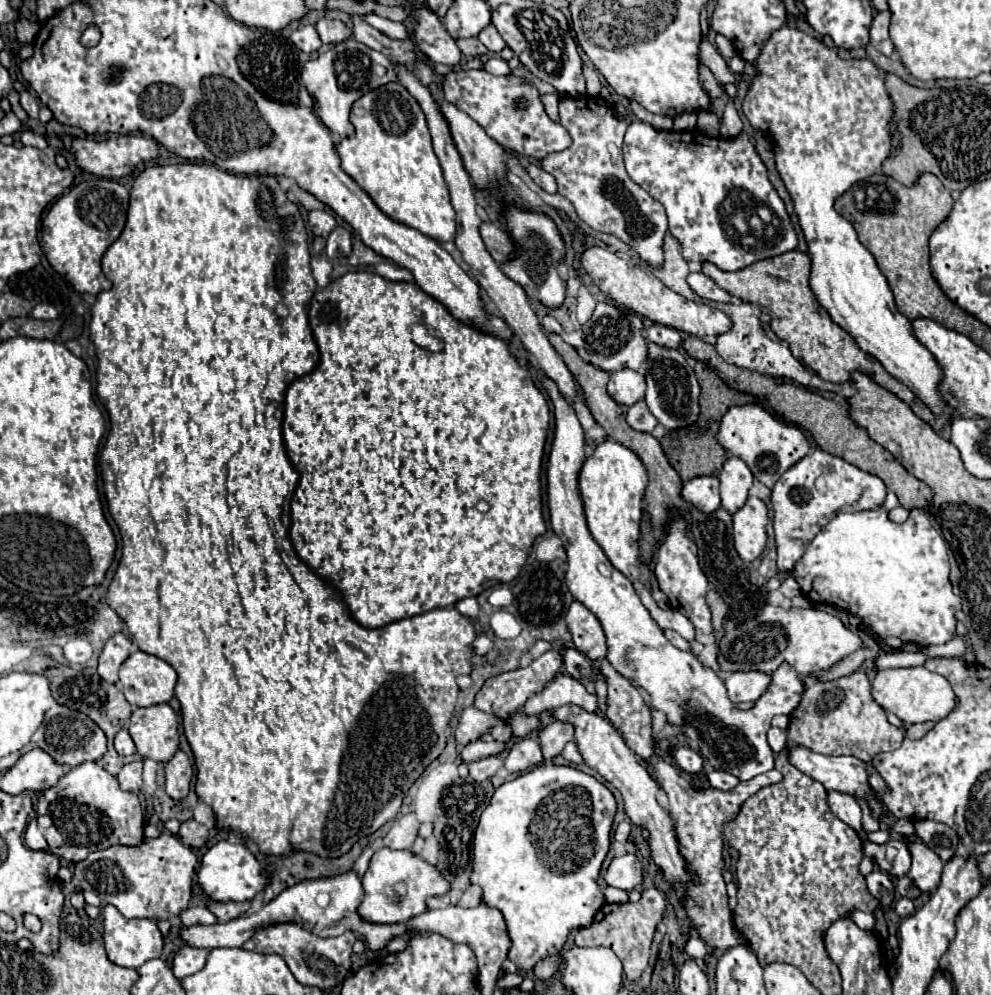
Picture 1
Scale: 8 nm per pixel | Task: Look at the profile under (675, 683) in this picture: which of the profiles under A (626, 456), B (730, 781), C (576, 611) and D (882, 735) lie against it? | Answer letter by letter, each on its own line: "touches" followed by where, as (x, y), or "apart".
A: touches (588, 528)
B: touches (728, 773)
C: touches (598, 621)
D: touches (801, 697)

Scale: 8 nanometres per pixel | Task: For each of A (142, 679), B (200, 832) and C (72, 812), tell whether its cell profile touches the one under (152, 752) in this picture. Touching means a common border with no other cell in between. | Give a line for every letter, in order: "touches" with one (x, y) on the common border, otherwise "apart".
A: touches (150, 705)
B: apart
C: apart

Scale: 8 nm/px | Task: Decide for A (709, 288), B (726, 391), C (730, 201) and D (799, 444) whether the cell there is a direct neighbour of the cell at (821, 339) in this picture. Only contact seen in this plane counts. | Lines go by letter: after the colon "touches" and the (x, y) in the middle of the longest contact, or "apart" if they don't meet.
A: touches (716, 283)
B: apart
C: touches (747, 265)
D: apart

